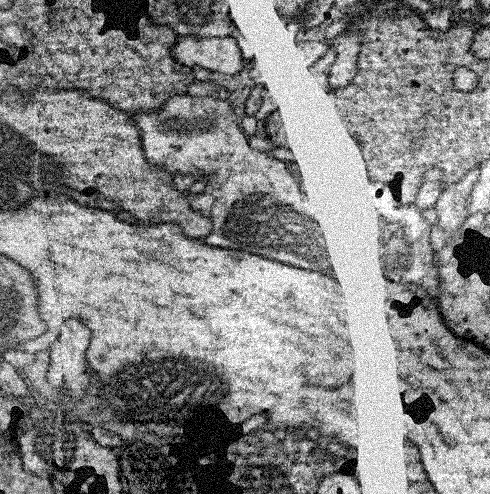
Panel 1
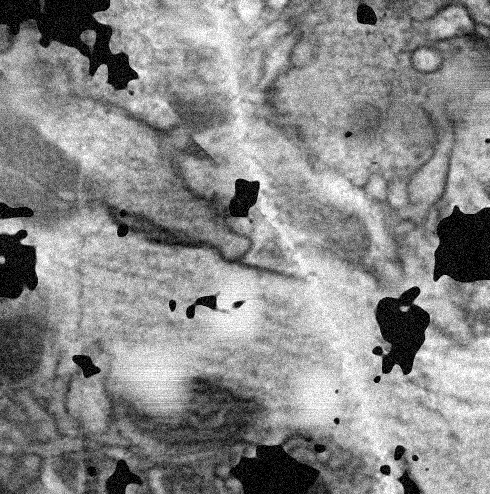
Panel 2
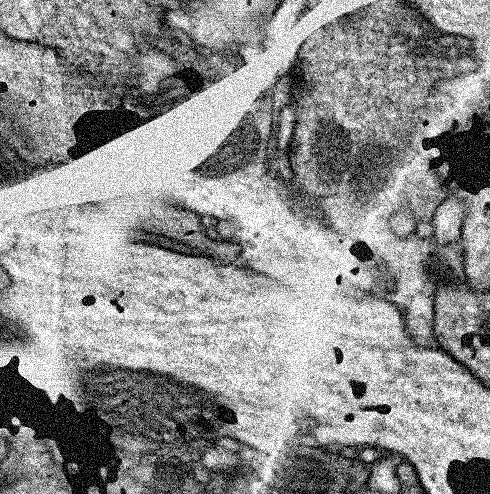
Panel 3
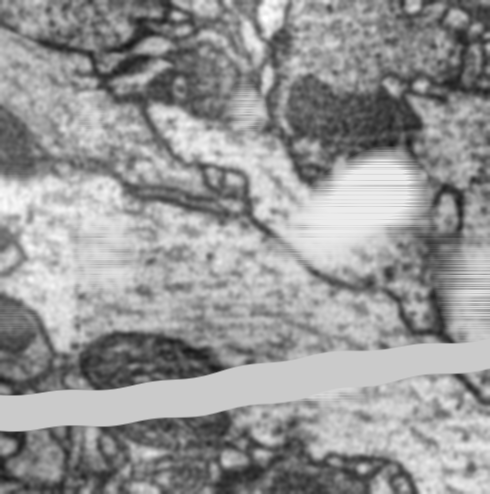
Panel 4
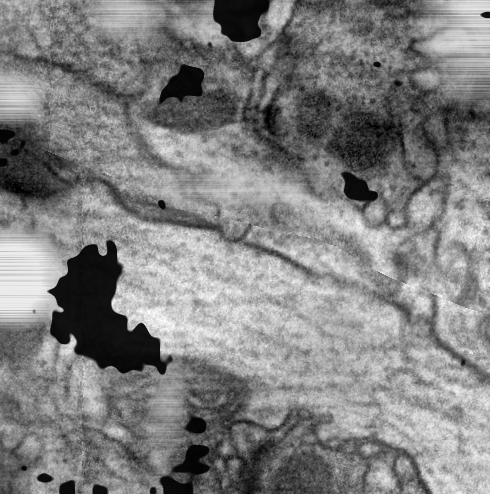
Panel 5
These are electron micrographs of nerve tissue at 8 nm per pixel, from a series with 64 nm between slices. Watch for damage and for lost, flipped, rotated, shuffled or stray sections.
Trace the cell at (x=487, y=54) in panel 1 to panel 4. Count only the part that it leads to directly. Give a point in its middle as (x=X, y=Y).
(x=457, y=18)

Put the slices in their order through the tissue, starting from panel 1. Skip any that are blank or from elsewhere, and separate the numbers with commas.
1, 2, 5, 3, 4

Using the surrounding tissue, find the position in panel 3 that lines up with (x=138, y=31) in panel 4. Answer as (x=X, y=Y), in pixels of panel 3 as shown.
(x=132, y=42)

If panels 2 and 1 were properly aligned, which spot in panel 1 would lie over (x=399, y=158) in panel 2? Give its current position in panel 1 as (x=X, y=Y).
(x=448, y=175)

